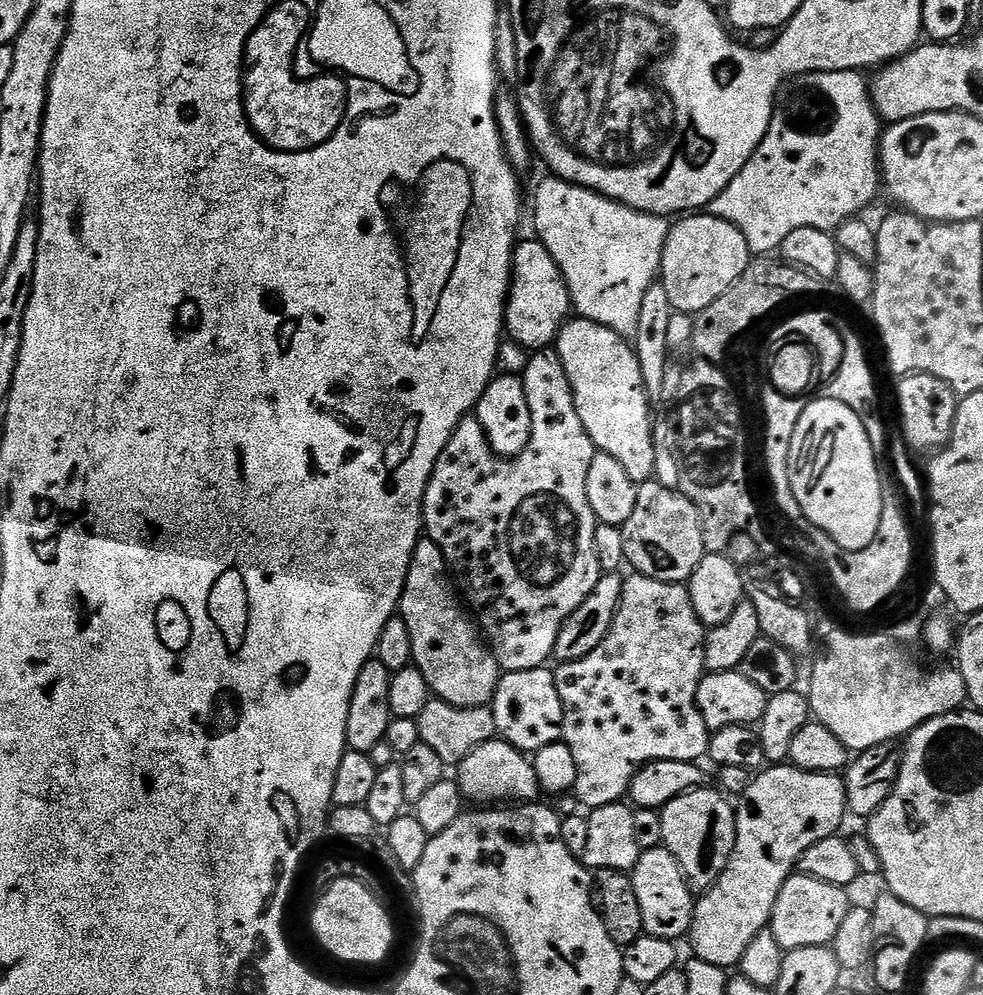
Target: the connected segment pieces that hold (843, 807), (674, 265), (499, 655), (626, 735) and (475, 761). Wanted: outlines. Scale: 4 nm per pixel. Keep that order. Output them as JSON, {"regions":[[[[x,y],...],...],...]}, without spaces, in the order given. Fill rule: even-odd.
{"regions":[[[[788,762],[765,767],[759,774],[753,775],[750,786],[739,797],[735,809],[736,841],[730,862],[726,870],[722,870],[714,887],[695,901],[690,929],[695,959],[710,962],[725,970],[735,969],[742,954],[746,954],[746,946],[750,946],[756,935],[769,927],[774,902],[778,902],[778,894],[789,876],[797,871],[802,854],[806,854],[814,842],[822,842],[822,838],[837,835],[841,831],[840,823],[844,816],[849,815],[843,775],[807,772],[793,768]]],[[[688,214],[677,219],[675,223],[668,229],[658,280],[668,293],[675,311],[695,314],[706,310],[706,306],[710,306],[710,302],[722,298],[722,294],[726,294],[726,290],[730,290],[730,286],[734,286],[734,282],[738,282],[738,278],[742,278],[742,274],[750,263],[750,253],[746,246],[746,238],[742,238],[739,230],[721,216]]],[[[554,350],[533,351],[529,355],[528,368],[522,373],[522,379],[526,390],[526,402],[530,402],[530,418],[532,419],[532,433],[526,450],[522,450],[522,454],[515,458],[505,458],[494,454],[475,415],[465,416],[461,424],[454,430],[450,442],[446,442],[446,450],[442,450],[442,454],[434,466],[434,474],[426,486],[422,525],[427,539],[434,541],[442,550],[453,577],[462,589],[462,596],[467,607],[474,613],[474,619],[481,633],[486,637],[492,653],[496,655],[496,660],[504,672],[545,667],[552,656],[558,634],[564,629],[566,618],[570,618],[570,614],[574,614],[574,610],[578,610],[578,606],[582,606],[582,602],[586,602],[590,590],[594,590],[594,586],[600,581],[602,575],[598,554],[595,550],[595,532],[598,521],[594,510],[590,510],[590,498],[586,498],[586,474],[590,474],[590,462],[596,457],[598,449],[592,443],[590,434],[586,434],[586,426],[582,426],[582,418],[578,418],[572,387],[566,378],[566,370],[562,366],[559,354]]],[[[632,574],[632,577],[629,575],[625,579],[616,617],[606,634],[606,638],[602,638],[598,650],[590,650],[590,654],[586,654],[586,658],[578,658],[574,662],[560,664],[555,669],[558,698],[562,698],[562,710],[564,711],[562,743],[568,747],[570,754],[574,754],[574,766],[576,767],[574,796],[577,796],[585,804],[585,809],[591,810],[598,806],[621,803],[628,796],[628,787],[632,784],[632,779],[636,777],[636,772],[645,764],[659,760],[700,762],[707,757],[710,733],[702,714],[698,710],[698,702],[696,701],[700,679],[706,674],[704,670],[705,635],[704,623],[698,618],[698,614],[690,602],[690,594],[684,584],[667,584],[666,582],[658,582],[649,576]]],[[[493,738],[479,745],[458,765],[458,783],[465,801],[476,806],[504,806],[509,802],[532,802],[541,795],[536,765],[512,744]]]]}

